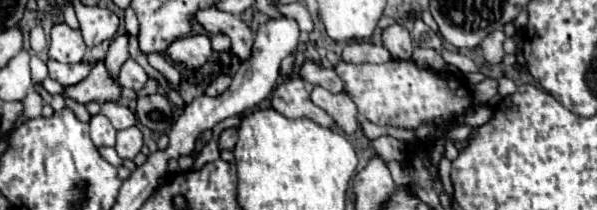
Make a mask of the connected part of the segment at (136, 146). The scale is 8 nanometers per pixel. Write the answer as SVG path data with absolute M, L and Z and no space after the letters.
M131 126L131 128L117 132L115 150L121 158L135 158L141 152L141 146L143 146L143 136L141 136L139 128Z

